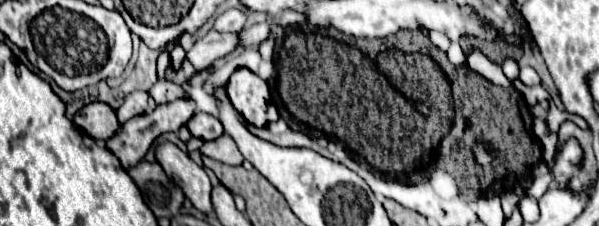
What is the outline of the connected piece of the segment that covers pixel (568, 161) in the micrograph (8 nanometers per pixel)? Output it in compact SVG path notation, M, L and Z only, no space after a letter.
M569 137L567 143L559 149L551 167L559 189L569 189L569 181L581 169L581 161L583 161L583 147L575 137Z

